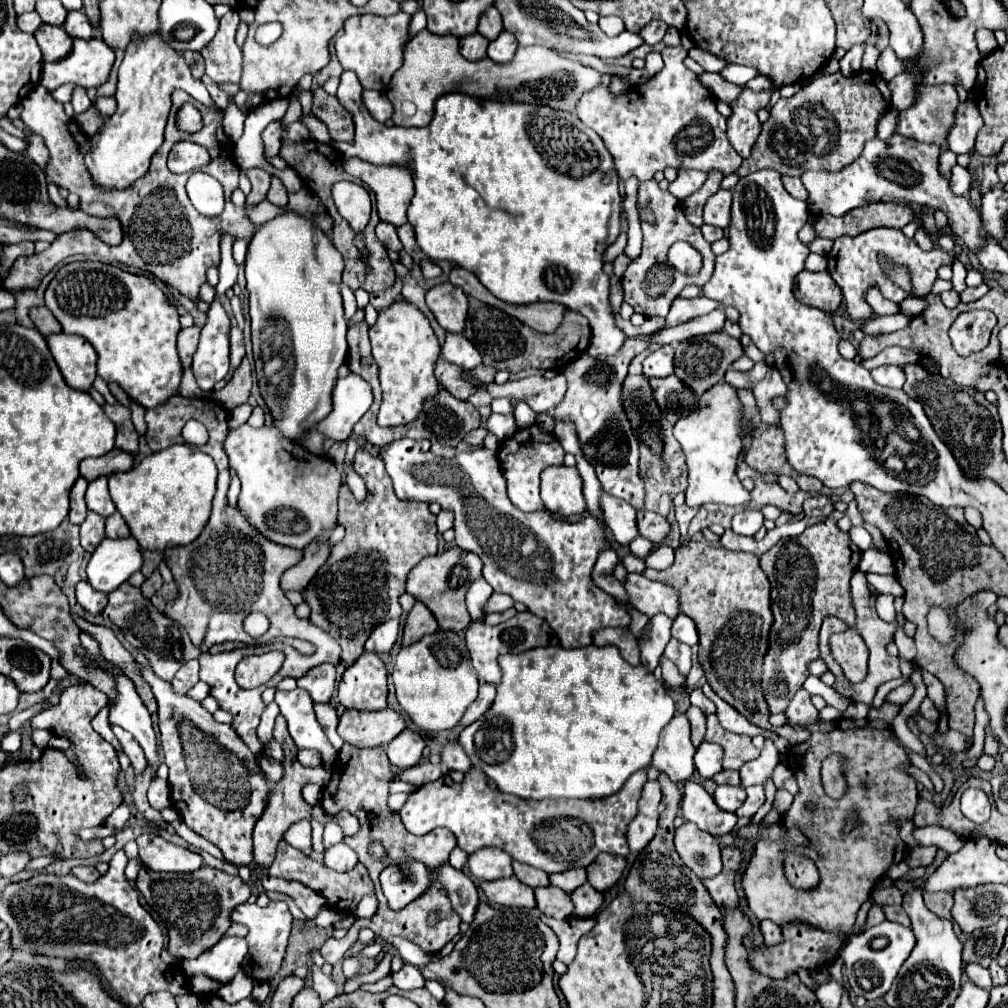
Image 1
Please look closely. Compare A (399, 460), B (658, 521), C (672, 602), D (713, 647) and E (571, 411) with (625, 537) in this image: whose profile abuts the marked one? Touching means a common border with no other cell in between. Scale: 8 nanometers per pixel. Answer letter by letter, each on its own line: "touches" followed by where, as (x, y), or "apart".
A: touches (605, 527)
B: touches (636, 523)
C: apart
D: apart
E: touches (621, 498)

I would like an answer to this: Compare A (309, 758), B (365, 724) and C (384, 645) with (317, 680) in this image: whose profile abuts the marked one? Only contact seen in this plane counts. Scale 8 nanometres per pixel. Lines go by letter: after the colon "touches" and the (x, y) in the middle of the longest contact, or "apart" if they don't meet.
A: apart
B: apart
C: apart

